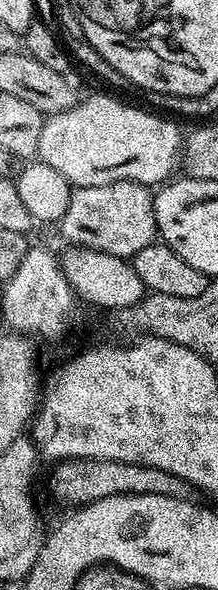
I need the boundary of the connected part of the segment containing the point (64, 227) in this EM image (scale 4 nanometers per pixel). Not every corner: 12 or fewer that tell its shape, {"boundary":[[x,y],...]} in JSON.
{"boundary":[[75,188],[58,230],[131,260],[158,239],[153,192]]}

